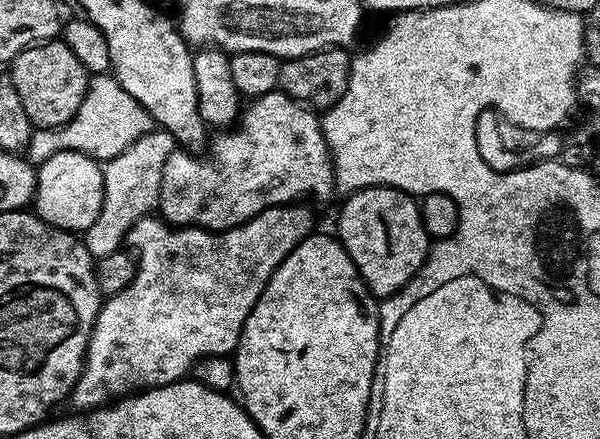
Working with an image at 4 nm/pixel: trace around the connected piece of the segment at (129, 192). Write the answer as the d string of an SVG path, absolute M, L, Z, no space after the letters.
M156 128L144 134L139 140L103 167L103 208L97 220L84 232L85 246L93 259L99 260L121 249L128 232L138 220L151 215L159 205L162 171L166 160L176 149L170 133Z

